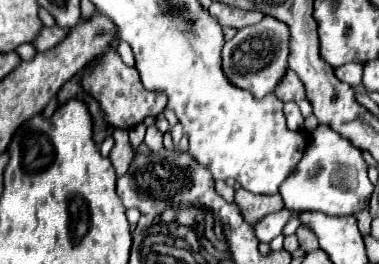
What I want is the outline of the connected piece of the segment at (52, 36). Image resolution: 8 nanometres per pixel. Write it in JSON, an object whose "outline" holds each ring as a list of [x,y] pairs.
{"outline":[[[54,25],[54,27],[44,27],[44,29],[40,31],[40,35],[34,39],[32,45],[36,47],[36,51],[48,51],[48,49],[56,47],[68,33],[70,33],[70,29],[60,29],[58,25]]]}

